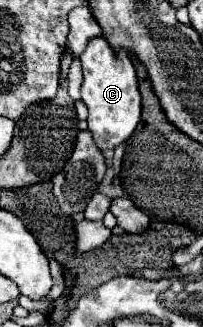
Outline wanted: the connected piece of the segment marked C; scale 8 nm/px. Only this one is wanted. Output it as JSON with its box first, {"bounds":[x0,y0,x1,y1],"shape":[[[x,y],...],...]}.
{"bounds":[80,38,140,150],"shape":[[[104,38],[90,40],[84,54],[80,56],[82,62],[82,100],[88,108],[88,130],[94,136],[94,142],[100,150],[110,150],[124,144],[140,122],[140,90],[136,70],[124,50],[114,50],[106,44]]]}

